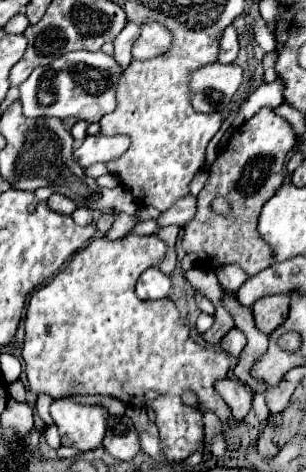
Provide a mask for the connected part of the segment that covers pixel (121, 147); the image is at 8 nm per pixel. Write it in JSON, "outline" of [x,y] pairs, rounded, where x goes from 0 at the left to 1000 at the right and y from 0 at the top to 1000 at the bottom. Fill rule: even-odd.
{"outline":[[[310,286],[310,290],[284,290],[271,299],[271,307],[258,316],[245,316],[245,341],[265,354],[291,354],[304,345],[350,345],[376,333],[395,333],[402,320],[415,320],[428,307],[428,294],[415,286],[376,286],[376,290],[350,290],[350,286]]]}

